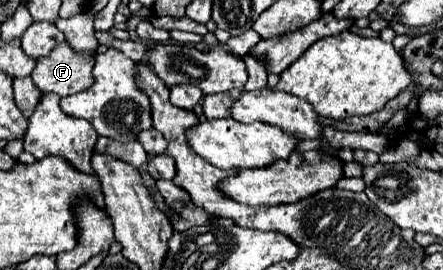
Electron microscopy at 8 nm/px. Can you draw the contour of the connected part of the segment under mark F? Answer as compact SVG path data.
M59 43L47 57L37 59L31 73L41 93L67 97L93 85L93 57L75 53L67 43Z

